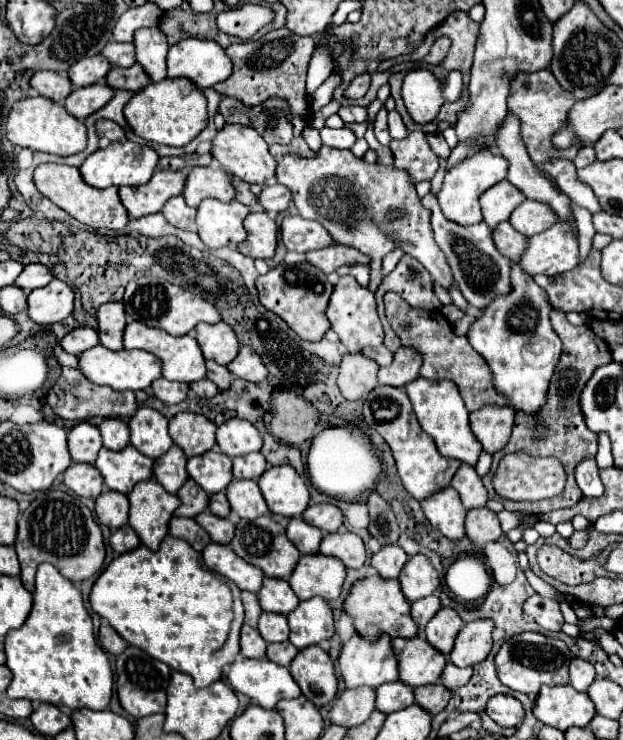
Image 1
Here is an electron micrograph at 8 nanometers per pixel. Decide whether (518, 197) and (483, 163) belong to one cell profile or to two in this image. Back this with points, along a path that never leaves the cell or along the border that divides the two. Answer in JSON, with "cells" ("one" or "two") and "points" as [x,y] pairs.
{"cells":"two","points":[[482,220],[482,211],[478,202],[479,197],[487,189],[490,189],[493,185],[506,178]]}

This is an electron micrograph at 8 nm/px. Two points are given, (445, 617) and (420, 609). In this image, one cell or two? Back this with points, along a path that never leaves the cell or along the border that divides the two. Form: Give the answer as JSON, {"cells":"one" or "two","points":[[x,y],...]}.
{"cells":"two","points":[[423,633],[425,625],[427,625],[427,623],[435,616],[435,613],[437,613],[437,611],[439,611],[439,609],[442,607]]}

